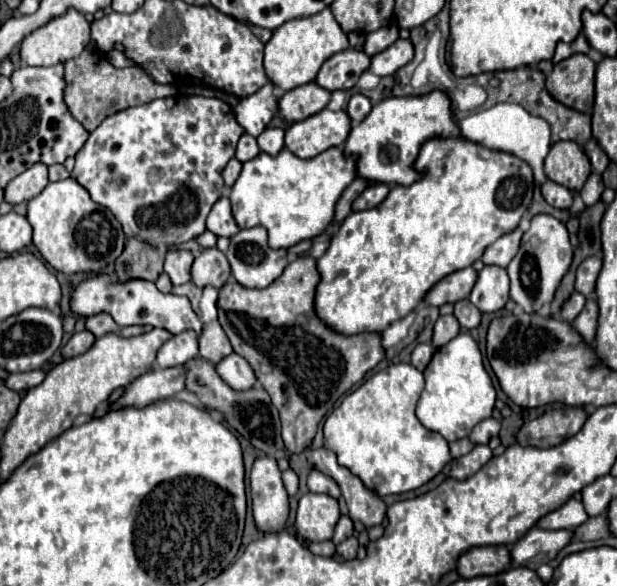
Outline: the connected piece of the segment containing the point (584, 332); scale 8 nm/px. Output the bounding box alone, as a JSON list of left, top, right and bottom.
[573,299,597,343]

